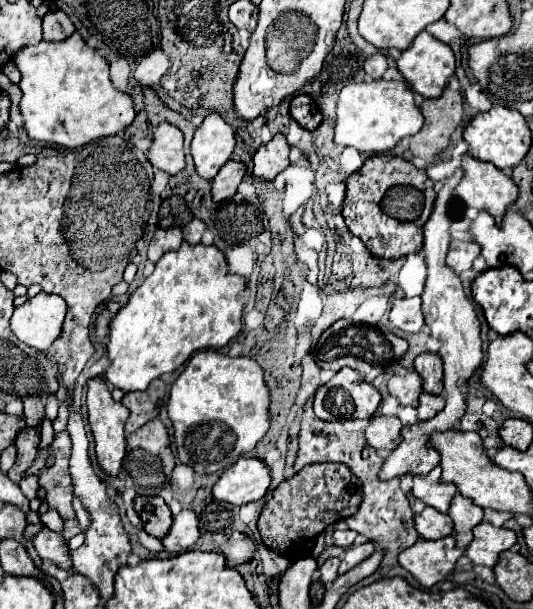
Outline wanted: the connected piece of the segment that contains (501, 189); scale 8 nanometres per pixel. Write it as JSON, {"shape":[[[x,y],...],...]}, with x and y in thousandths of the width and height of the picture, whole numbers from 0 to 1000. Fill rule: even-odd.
{"shape":[[[886,256],[867,259],[871,292],[856,309],[856,319],[886,342],[923,351],[931,361],[946,358],[953,342],[968,335],[968,299],[919,266],[889,263]]]}

